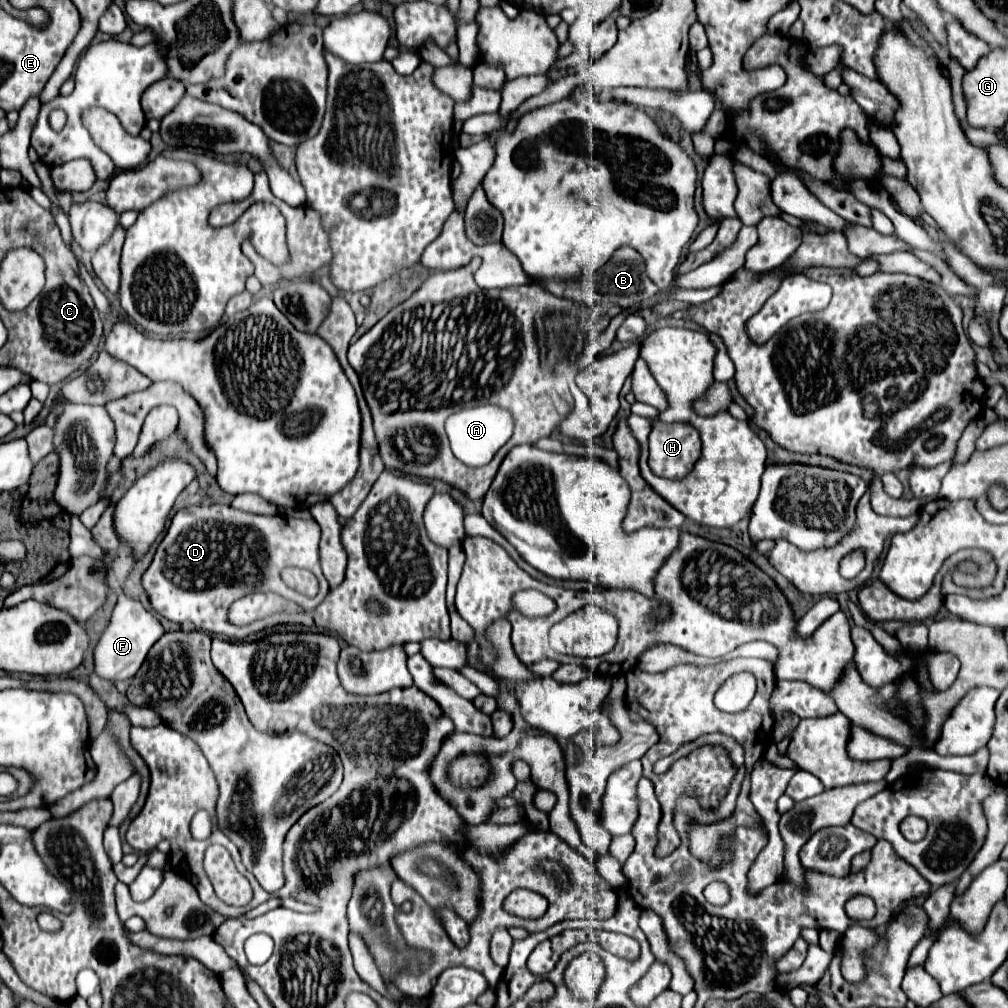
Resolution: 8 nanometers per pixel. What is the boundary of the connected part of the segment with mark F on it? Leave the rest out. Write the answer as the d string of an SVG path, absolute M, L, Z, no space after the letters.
M120 596L116 608L114 608L114 614L112 614L112 620L110 620L110 626L104 630L96 650L94 650L94 672L102 678L108 678L108 680L128 680L132 678L148 650L154 646L154 642L164 634L164 626L160 624L160 620L148 612L140 602L136 600L130 600L126 596Z

